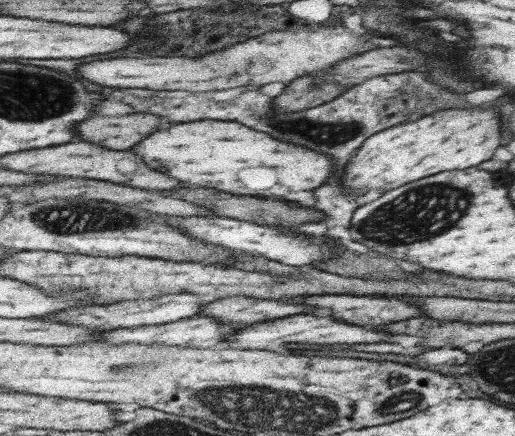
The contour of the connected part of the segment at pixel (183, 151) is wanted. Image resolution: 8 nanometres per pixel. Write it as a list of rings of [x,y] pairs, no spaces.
[[[203,120],[203,122],[189,122],[189,124],[177,124],[173,128],[167,128],[167,130],[159,130],[155,132],[155,136],[149,136],[143,144],[131,148],[133,152],[139,152],[139,156],[143,156],[143,160],[147,160],[147,164],[151,164],[151,168],[163,168],[163,172],[167,172],[167,176],[175,176],[177,180],[183,180],[185,184],[197,184],[197,186],[205,186],[205,188],[217,188],[217,190],[223,190],[223,192],[231,192],[231,194],[244,194],[245,196],[261,196],[270,197],[270,194],[275,194],[275,197],[282,197],[287,192],[297,192],[297,190],[313,190],[317,186],[321,186],[325,180],[329,180],[333,176],[333,168],[331,168],[331,162],[327,156],[323,154],[317,154],[317,152],[311,152],[311,150],[305,150],[301,146],[291,146],[291,144],[285,144],[285,142],[277,142],[273,140],[270,134],[265,132],[255,132],[253,128],[247,128],[243,124],[237,124],[237,122],[219,122],[219,120]]]

